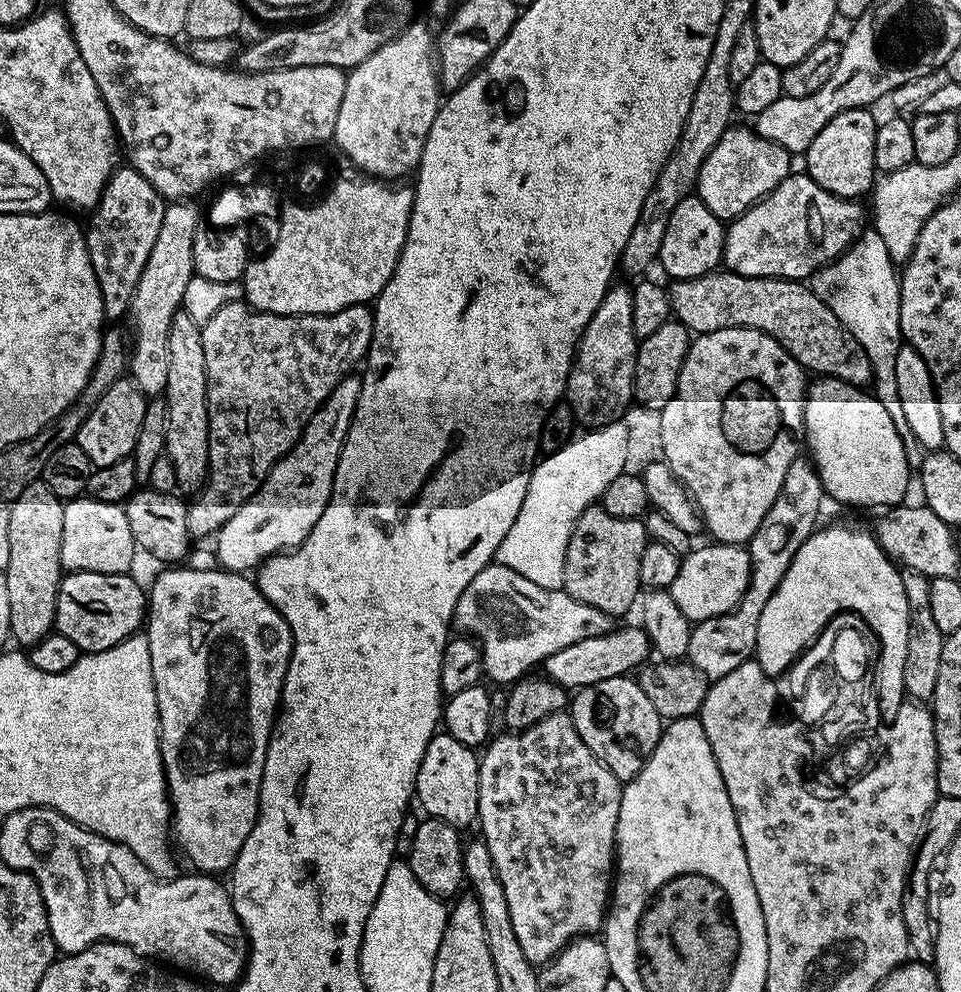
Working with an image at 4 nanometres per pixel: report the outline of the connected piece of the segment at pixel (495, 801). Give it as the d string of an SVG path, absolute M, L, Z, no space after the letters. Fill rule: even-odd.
M567 711L550 714L524 732L503 735L493 739L479 757L479 835L494 858L522 951L532 965L543 966L571 940L601 931L614 879L618 806L622 806L624 789L621 780L578 738Z

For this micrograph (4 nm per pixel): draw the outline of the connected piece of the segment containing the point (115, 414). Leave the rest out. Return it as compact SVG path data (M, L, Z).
M128 378L114 382L114 386L110 386L110 390L102 394L102 398L94 406L86 422L82 422L74 441L85 451L93 468L111 466L114 462L127 460L133 455L148 403L140 387Z

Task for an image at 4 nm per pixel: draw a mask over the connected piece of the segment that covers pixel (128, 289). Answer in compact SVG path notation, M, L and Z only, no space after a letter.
M131 166L117 167L108 184L104 188L102 198L91 209L92 216L86 220L86 246L90 254L90 262L94 266L96 281L102 294L104 314L109 321L116 322L120 315L127 313L132 306L134 290L138 286L138 278L142 278L142 270L146 270L146 258L150 258L150 250L154 250L154 241L158 239L158 229L162 226L162 214L166 207L164 197L142 178L142 174Z

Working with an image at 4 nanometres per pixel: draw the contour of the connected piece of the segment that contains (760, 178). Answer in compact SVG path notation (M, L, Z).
M730 126L707 158L696 179L695 195L719 220L731 222L759 200L774 191L793 171L793 153L774 142L766 142L751 127Z

